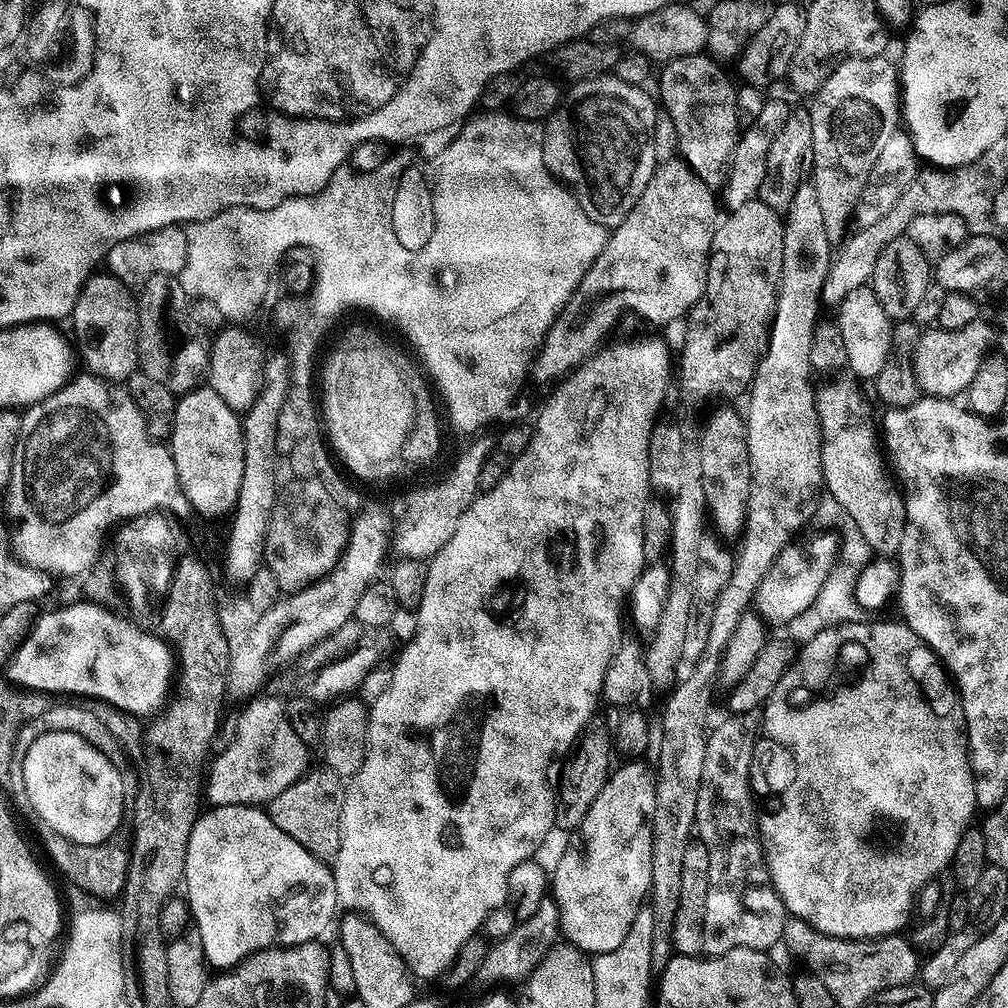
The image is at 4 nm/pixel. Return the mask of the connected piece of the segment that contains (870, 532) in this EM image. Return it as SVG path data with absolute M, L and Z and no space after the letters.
M821 391L816 398L816 409L822 434L822 470L827 495L828 492L832 495L833 502L852 519L861 538L878 555L895 557L904 533L904 497L886 467L871 406L856 392Z

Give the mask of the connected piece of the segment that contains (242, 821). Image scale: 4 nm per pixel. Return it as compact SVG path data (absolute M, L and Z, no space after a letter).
M251 804L212 806L196 817L186 846L182 888L188 891L186 904L194 926L202 936L207 967L212 970L231 970L266 948L319 941L320 935L331 924L333 927L338 916L331 867L298 846L290 834L282 834L263 807Z

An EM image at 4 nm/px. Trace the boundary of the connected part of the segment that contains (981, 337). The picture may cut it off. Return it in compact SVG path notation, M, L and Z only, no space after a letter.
M977 318L970 322L970 326L964 326L962 330L954 332L947 332L939 326L932 326L929 332L927 329L920 337L914 359L921 393L941 398L956 398L961 391L961 395L970 386L974 374L978 374L991 348L992 328L984 318Z

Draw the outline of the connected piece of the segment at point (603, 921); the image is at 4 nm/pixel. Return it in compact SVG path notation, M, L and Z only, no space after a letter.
M636 758L633 760L636 760L633 764L624 764L617 772L615 769L609 775L606 786L602 786L602 794L598 794L598 798L594 798L590 810L586 810L586 818L582 818L582 822L576 827L575 832L571 833L569 840L572 841L565 846L564 853L561 854L560 861L556 864L556 869L551 869L550 872L550 894L559 906L563 939L585 954L618 950L618 946L622 946L622 938L626 938L626 934L630 934L630 926L634 922L638 910L645 907L652 890L652 859L654 858L652 819L654 818L654 808L656 806L656 774L651 767L647 768L640 761L643 759Z

